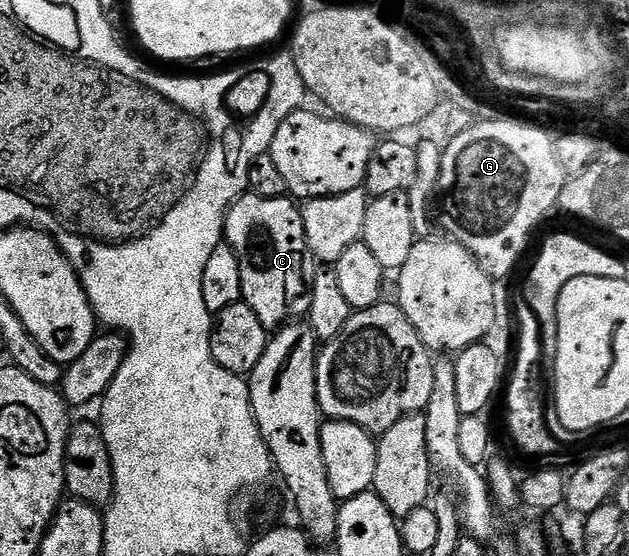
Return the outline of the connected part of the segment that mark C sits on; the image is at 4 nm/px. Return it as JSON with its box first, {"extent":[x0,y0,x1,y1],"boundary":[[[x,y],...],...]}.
{"extent":[223,193,319,332],"boundary":[[[252,193],[242,195],[230,205],[225,215],[223,239],[239,257],[243,277],[241,298],[255,313],[255,317],[259,317],[266,331],[276,332],[285,324],[304,320],[308,316],[311,309],[313,278],[317,275],[319,267],[307,245],[307,233],[303,229],[301,207],[292,198],[272,199]]]}

